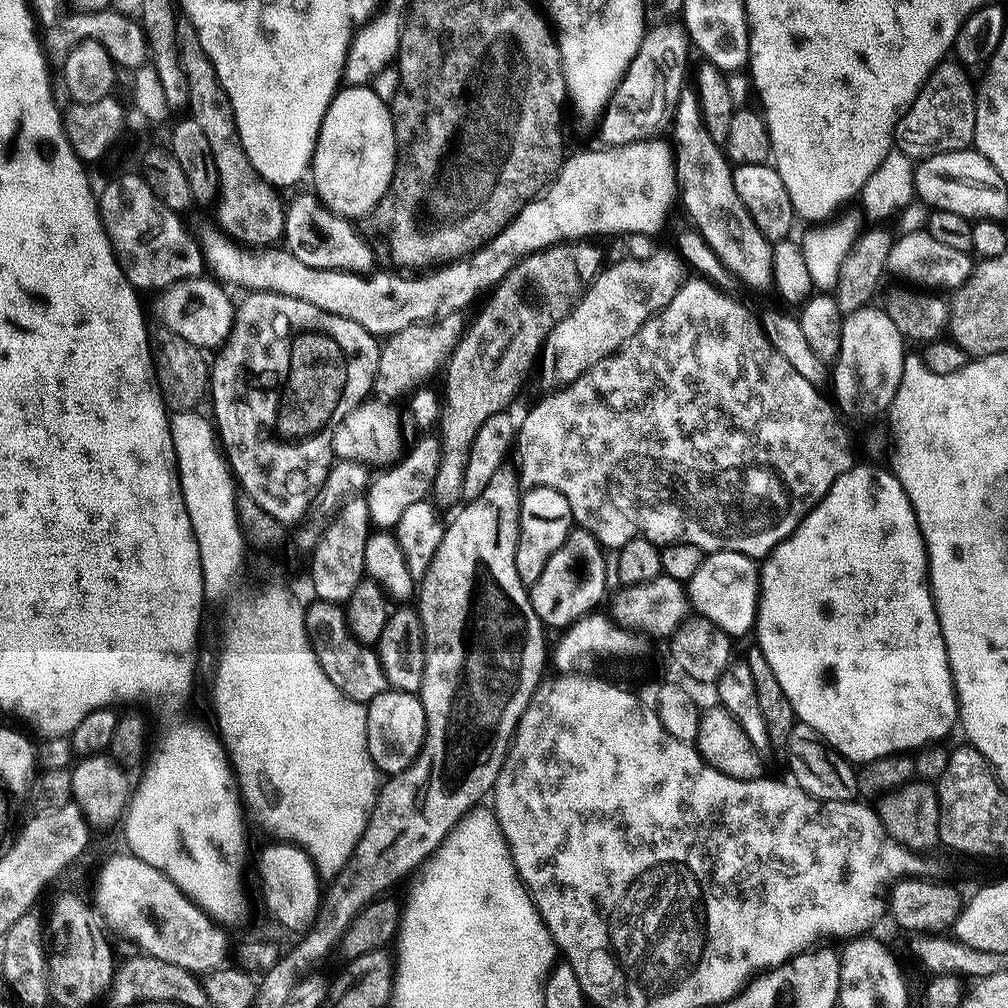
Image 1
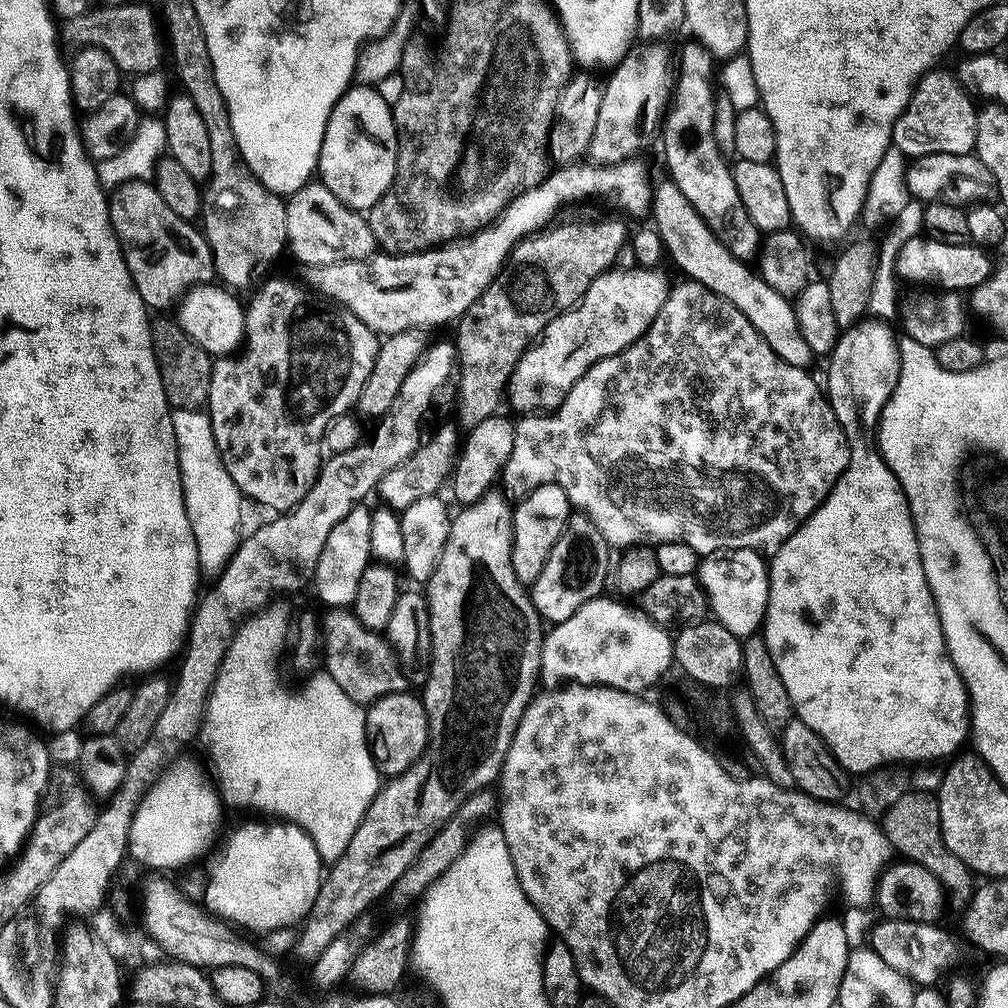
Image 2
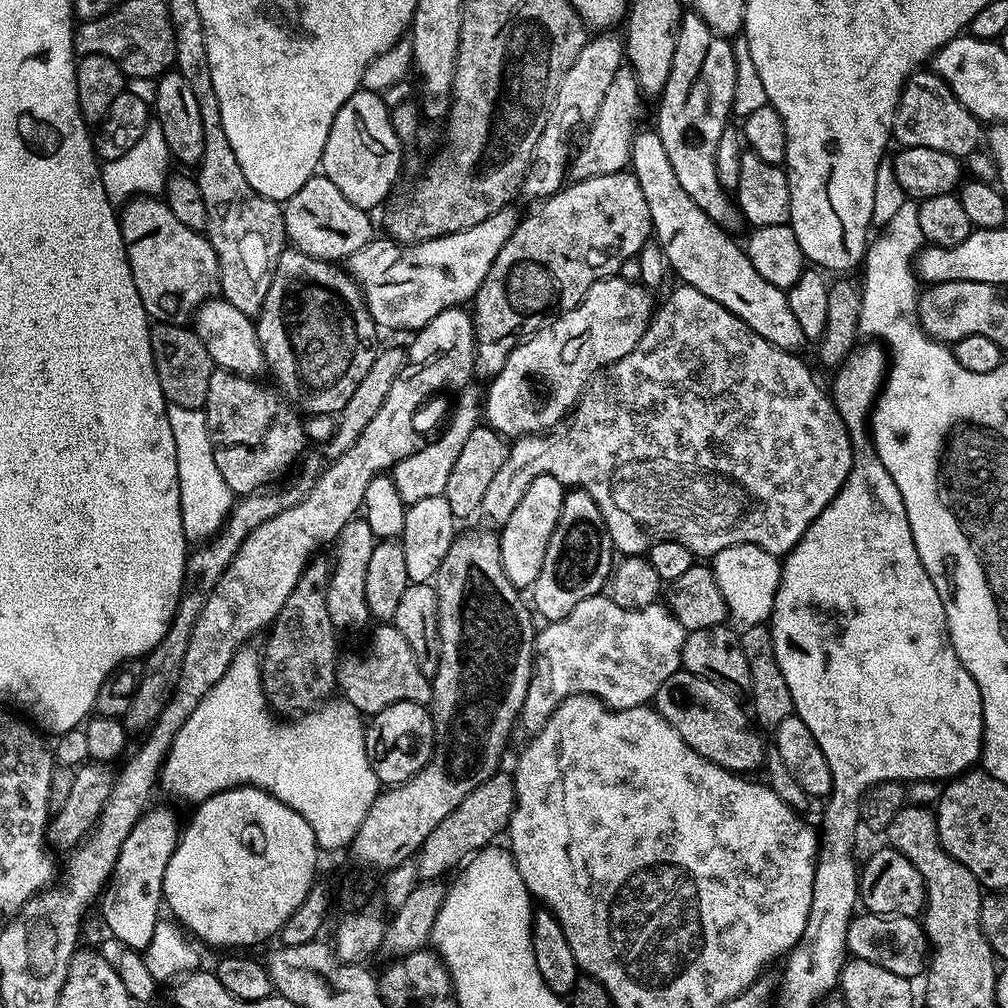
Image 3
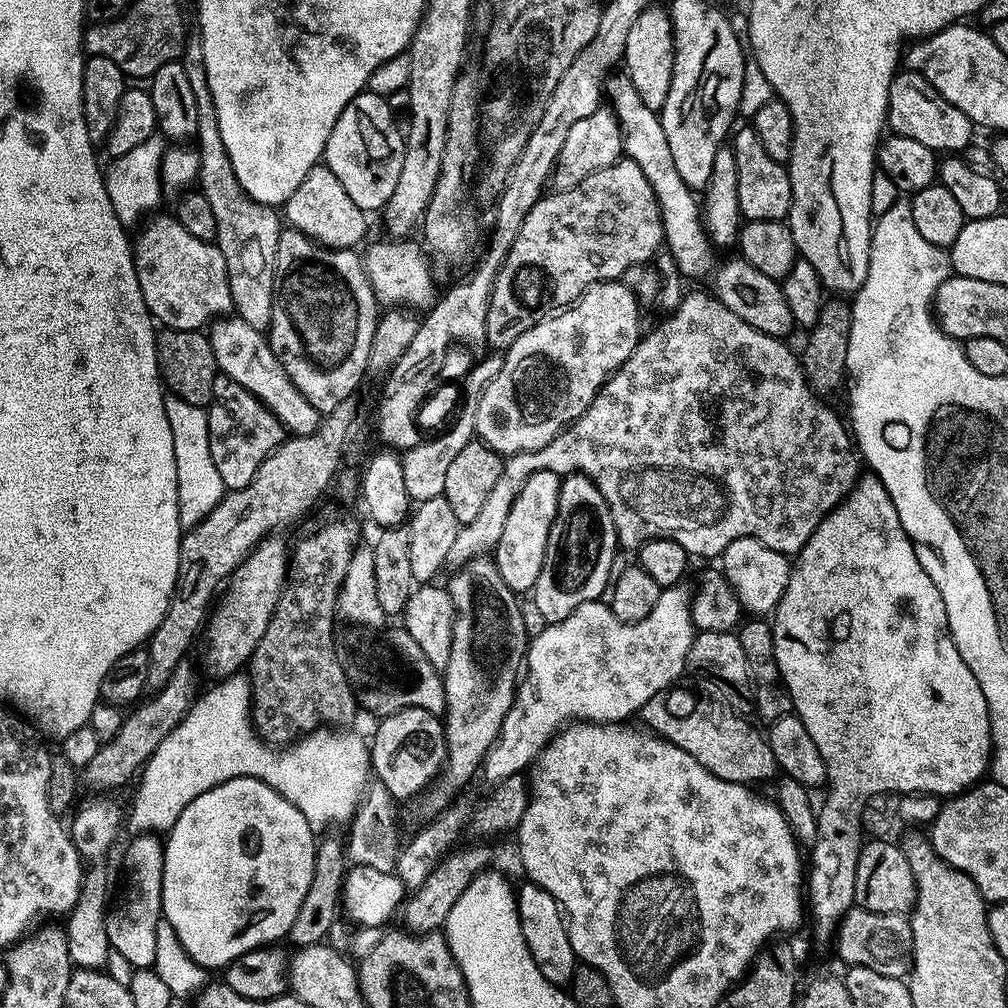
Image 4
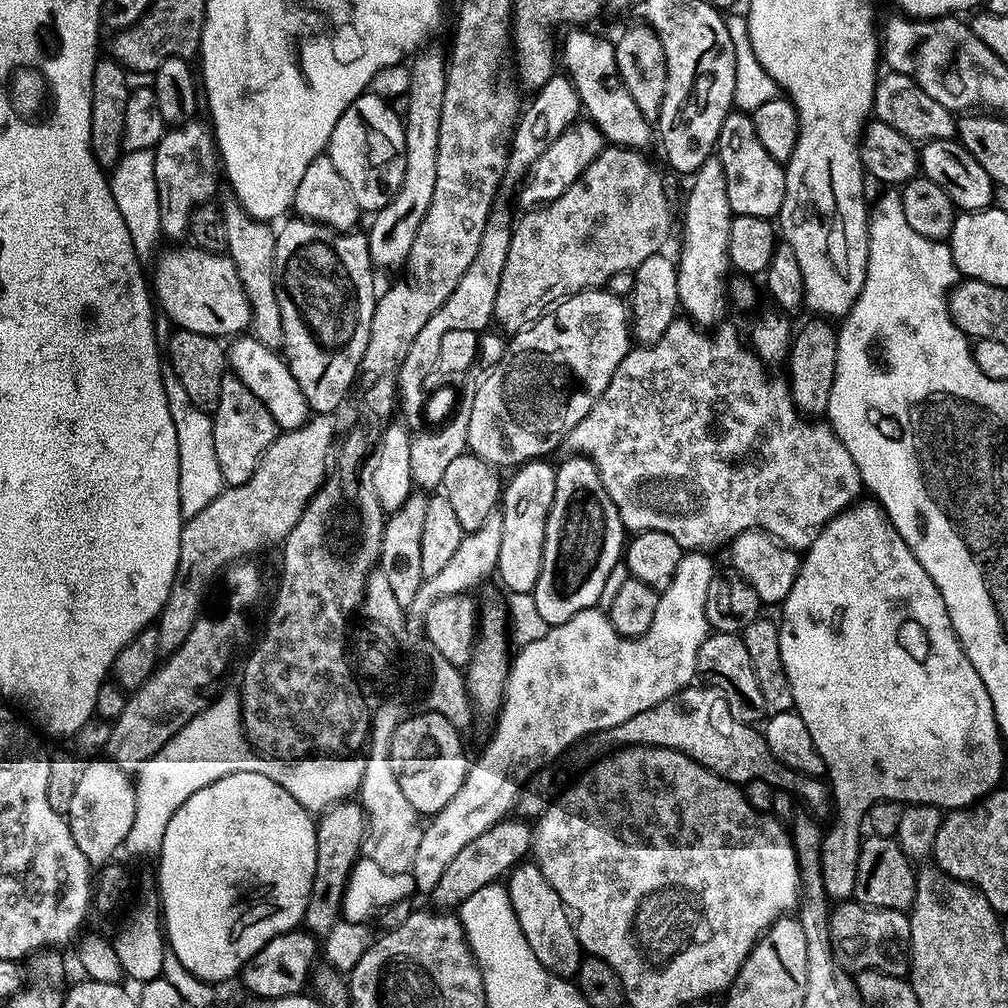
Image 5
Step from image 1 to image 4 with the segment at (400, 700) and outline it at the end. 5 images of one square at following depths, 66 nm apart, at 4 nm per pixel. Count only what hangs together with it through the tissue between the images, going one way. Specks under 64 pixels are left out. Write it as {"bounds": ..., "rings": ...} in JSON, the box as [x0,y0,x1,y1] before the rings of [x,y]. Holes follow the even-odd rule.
{"bounds":[370,708,448,802],"rings":[[[403,708],[394,714],[383,717],[380,724],[370,736],[370,768],[375,779],[384,786],[396,802],[419,797],[424,789],[440,775],[444,766],[444,757],[448,755],[444,745],[444,725],[441,717],[434,712],[427,712],[421,708]]]}

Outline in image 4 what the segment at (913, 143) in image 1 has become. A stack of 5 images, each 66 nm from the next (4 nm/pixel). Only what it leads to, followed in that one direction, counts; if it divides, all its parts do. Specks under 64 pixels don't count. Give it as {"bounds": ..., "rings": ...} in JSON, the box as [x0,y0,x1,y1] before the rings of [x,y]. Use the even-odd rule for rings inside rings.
{"bounds":[887,71,974,154],"rings":[[[897,71],[892,79],[892,89],[888,95],[887,127],[897,136],[914,138],[914,142],[922,142],[922,146],[931,148],[937,154],[960,154],[972,140],[974,125],[958,106],[950,106],[926,78],[917,72]]]}

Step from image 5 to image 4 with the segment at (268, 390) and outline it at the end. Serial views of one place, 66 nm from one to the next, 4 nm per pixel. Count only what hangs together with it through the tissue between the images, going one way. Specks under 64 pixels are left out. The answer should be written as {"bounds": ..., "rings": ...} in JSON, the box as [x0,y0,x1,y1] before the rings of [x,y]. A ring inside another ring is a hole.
{"bounds":[208,316,322,436],"rings":[[[227,316],[209,325],[208,337],[217,369],[232,381],[238,382],[247,392],[258,397],[279,418],[291,435],[305,436],[320,428],[322,413],[294,386],[293,380],[286,374],[273,348],[269,346],[265,333],[247,325],[240,317]]]}

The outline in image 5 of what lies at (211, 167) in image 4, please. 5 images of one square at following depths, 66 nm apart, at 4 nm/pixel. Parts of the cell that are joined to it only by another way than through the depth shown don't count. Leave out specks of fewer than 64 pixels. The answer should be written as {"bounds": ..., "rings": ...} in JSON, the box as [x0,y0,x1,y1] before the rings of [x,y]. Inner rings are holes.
{"bounds":[223,203,283,350],"rings":[[[239,203],[223,205],[226,222],[227,255],[232,257],[238,270],[238,278],[246,290],[246,298],[252,311],[251,335],[258,342],[275,350],[283,349],[282,310],[278,308],[276,293],[276,232],[265,221],[254,219]]]}

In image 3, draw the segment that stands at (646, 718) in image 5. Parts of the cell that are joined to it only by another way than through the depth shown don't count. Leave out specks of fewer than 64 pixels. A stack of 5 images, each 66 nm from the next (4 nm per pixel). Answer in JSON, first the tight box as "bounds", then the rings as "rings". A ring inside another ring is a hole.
{"bounds":[654,670,766,774],"rings":[[[683,670],[675,672],[673,676],[666,678],[666,682],[662,682],[662,686],[658,686],[654,697],[654,707],[661,718],[670,722],[670,726],[674,726],[674,730],[678,730],[682,742],[686,742],[690,746],[690,750],[694,750],[702,758],[709,760],[711,764],[717,764],[719,768],[725,768],[726,771],[733,774],[752,774],[759,764],[761,767],[765,763],[766,747],[764,748],[763,742],[760,741],[759,734],[761,735],[761,733],[750,723],[749,713],[745,709],[745,713],[740,709],[741,701],[718,690],[718,686],[714,686],[714,682],[706,682],[706,678],[698,678]]]}

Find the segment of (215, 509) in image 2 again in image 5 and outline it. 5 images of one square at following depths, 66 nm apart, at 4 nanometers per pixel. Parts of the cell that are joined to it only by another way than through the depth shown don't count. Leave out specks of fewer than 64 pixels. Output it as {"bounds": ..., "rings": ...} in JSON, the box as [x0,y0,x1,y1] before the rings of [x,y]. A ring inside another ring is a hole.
{"bounds":[167,382,226,518],"rings":[[[172,382],[167,385],[168,405],[174,422],[174,430],[178,434],[178,494],[180,495],[180,514],[187,518],[198,514],[198,510],[206,510],[214,498],[224,491],[226,485],[222,478],[222,470],[218,466],[218,458],[214,454],[214,434],[212,418],[198,406],[186,398],[186,390]]]}

